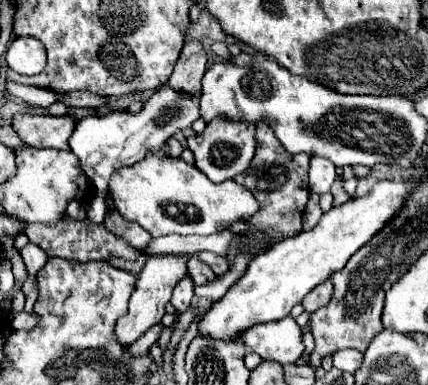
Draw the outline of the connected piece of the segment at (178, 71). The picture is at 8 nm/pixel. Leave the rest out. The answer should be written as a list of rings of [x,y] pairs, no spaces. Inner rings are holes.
[[[188,42],[174,66],[168,86],[182,94],[200,94],[200,82],[206,70],[206,52],[200,42]]]

